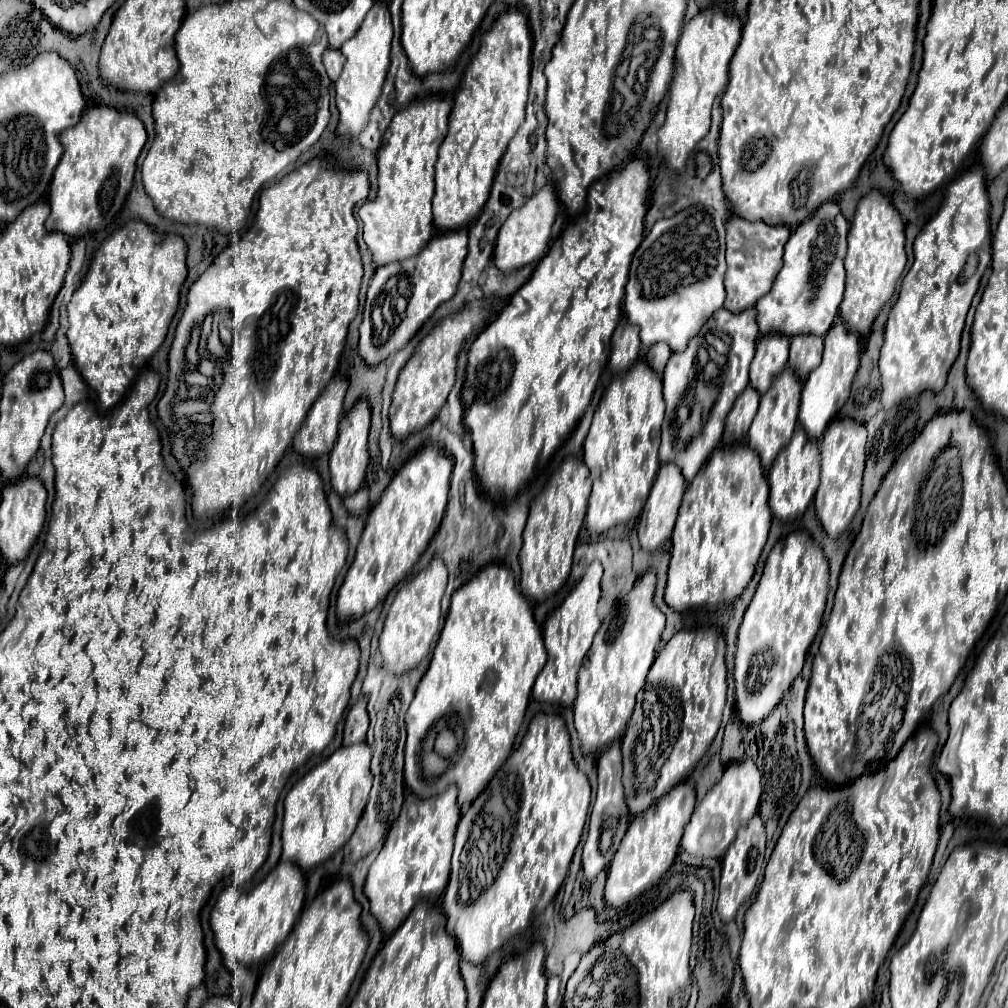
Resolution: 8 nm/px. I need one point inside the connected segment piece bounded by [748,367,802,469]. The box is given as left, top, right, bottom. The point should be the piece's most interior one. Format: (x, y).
(772, 427)

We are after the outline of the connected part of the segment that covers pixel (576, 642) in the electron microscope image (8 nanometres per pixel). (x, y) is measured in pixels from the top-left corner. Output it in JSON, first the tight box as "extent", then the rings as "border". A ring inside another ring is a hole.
{"extent":[532,561,602,707],"border":[[[598,561],[590,563],[578,585],[572,589],[572,593],[552,611],[544,623],[544,645],[548,651],[548,661],[540,675],[536,677],[536,683],[532,687],[532,697],[542,703],[560,703],[570,707],[576,697],[576,675],[580,669],[580,663],[590,649],[590,643],[600,627],[600,617],[596,611],[598,599],[600,599],[600,581],[602,581],[602,565]]]}

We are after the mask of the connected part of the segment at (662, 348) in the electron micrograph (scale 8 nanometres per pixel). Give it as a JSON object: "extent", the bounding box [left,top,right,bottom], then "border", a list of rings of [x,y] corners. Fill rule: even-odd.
{"extent":[646,343,672,375],"border":[[[656,343],[656,345],[652,345],[652,347],[648,349],[646,361],[648,361],[648,365],[650,365],[658,375],[662,375],[664,367],[666,367],[666,363],[668,363],[668,359],[670,359],[670,355],[672,355],[672,351],[670,351],[670,347],[668,347],[666,343]]]}

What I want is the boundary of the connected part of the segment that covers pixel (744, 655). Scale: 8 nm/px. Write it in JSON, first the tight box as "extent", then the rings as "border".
{"extent":[736,531,828,725],"border":[[[808,531],[782,537],[770,551],[758,589],[744,613],[736,645],[736,707],[746,725],[760,723],[790,689],[822,623],[828,597],[828,561]]]}

